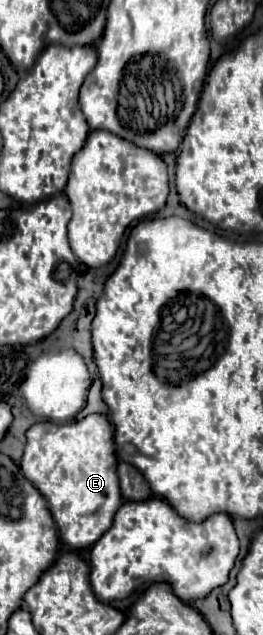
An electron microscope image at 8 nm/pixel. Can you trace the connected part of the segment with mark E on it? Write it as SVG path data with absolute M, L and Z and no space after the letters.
M88 414L82 420L54 424L54 422L38 422L26 432L26 446L20 468L24 476L40 490L46 498L52 518L58 524L62 540L72 550L82 550L92 546L110 526L114 512L122 504L122 492L118 492L118 474L116 474L116 444L114 444L114 426L110 424L106 414Z

